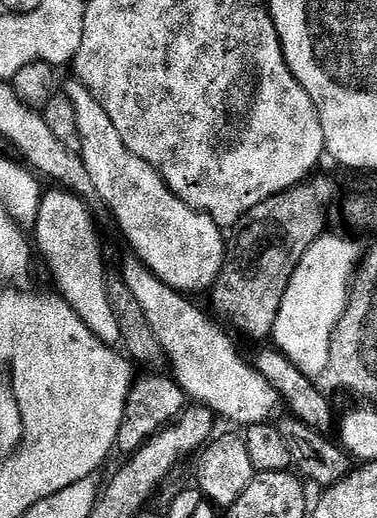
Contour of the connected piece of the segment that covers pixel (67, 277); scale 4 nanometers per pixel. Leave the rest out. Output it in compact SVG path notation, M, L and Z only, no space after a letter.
M66 188L49 189L46 189L41 195L41 207L35 223L35 230L37 230L36 249L39 251L40 257L41 254L45 257L45 262L49 265L54 280L57 281L58 287L56 286L56 289L64 298L65 303L81 317L85 327L100 342L104 342L107 346L116 347L121 342L121 321L115 316L115 308L109 299L107 265L105 266L105 258L101 255L101 238L97 235L97 226L93 223L88 208L85 207L88 206L86 199L80 198L79 195Z

